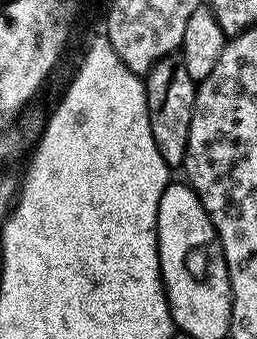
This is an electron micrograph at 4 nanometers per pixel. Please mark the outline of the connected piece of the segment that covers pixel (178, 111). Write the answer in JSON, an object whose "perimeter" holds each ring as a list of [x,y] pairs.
{"perimeter":[[[180,57],[159,59],[146,76],[144,92],[150,117],[150,133],[154,133],[154,145],[158,145],[158,153],[162,153],[162,161],[166,161],[169,169],[180,169],[184,166],[197,86],[197,80],[192,79],[190,73],[186,73],[186,65]]]}

